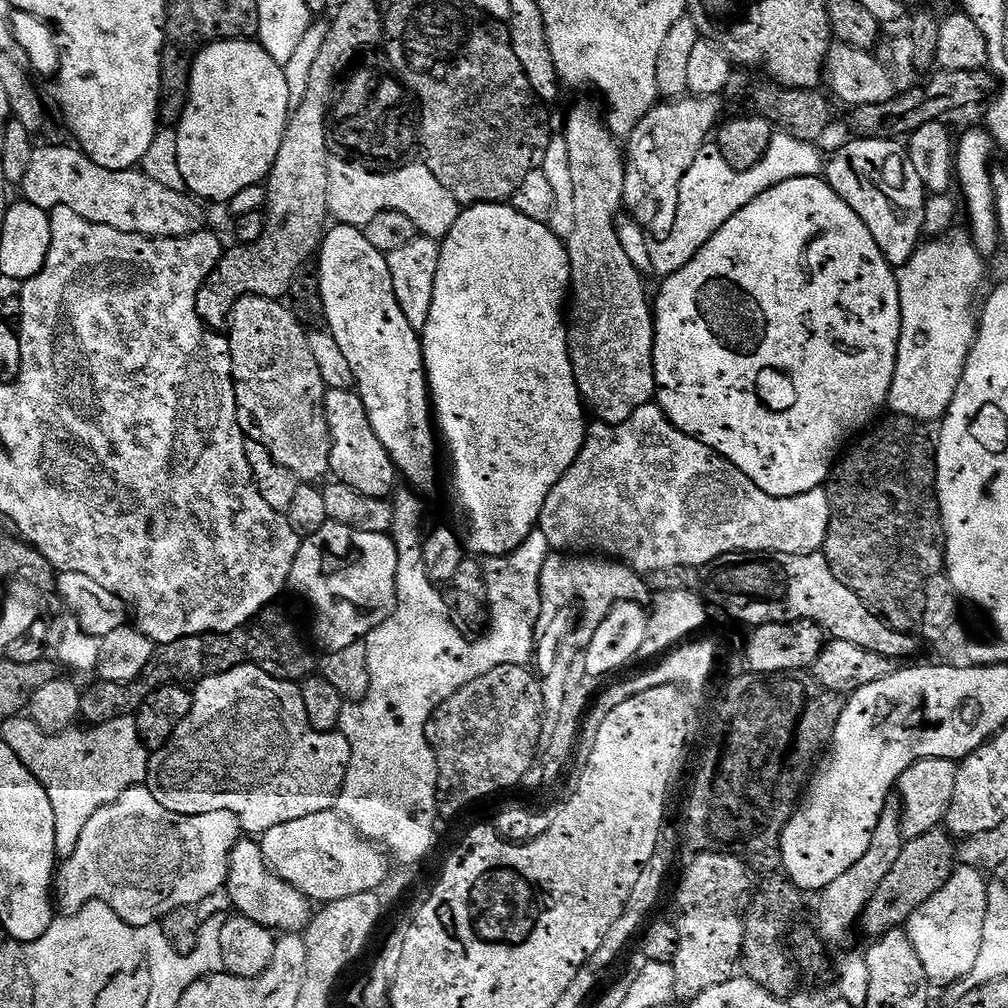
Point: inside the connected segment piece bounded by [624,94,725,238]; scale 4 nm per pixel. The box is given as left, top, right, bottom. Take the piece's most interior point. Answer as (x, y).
(663, 146)

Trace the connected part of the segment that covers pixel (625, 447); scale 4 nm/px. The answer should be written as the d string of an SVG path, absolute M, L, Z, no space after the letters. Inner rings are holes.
M653 402L634 410L634 414L630 414L630 418L626 418L626 422L621 424L596 422L589 427L588 435L584 438L584 445L574 466L570 466L570 470L566 470L566 474L560 479L558 486L554 486L554 490L550 490L550 498L546 498L546 506L542 506L538 529L546 534L550 548L557 553L588 554L593 552L603 554L605 557L628 565L635 572L650 574L654 570L670 570L674 566L686 566L698 570L714 558L731 552L781 552L782 554L807 556L809 552L818 552L823 549L831 517L832 497L823 487L797 496L766 494L766 490L758 490L758 486L754 486L754 482L750 482L750 478L746 478L746 474L742 474L742 470L738 470L725 456L720 455L710 446L682 434L682 430L678 430L668 421L668 415L660 409L659 404Z

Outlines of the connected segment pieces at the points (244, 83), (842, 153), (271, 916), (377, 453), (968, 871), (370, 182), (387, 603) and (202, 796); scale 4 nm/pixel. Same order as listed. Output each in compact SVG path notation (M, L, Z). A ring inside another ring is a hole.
M255 39L220 40L216 44L210 44L207 48L202 48L195 53L192 61L192 85L188 95L188 105L176 128L176 133L178 134L178 170L182 170L185 189L195 199L201 202L207 202L207 200L230 202L234 198L234 194L239 194L241 190L246 190L246 186L264 184L267 181L270 170L274 166L274 158L278 158L278 150L282 146L284 131L290 119L290 109L294 104L292 88L288 85L288 76L284 72L287 72L285 65L274 62L274 58L270 58L268 51Z
M852 138L836 150L826 164L828 185L866 222L866 230L878 242L878 250L893 269L901 268L920 247L924 231L926 189L907 147L900 140Z
M242 838L236 844L231 854L231 865L228 868L228 881L225 891L234 909L239 915L250 918L284 934L300 934L307 931L314 917L314 904L304 893L290 883L286 883L269 866L265 856L261 854L259 841L252 838Z
M327 389L324 393L324 413L332 439L331 475L341 484L362 494L370 494L370 498L388 500L398 487L396 463L390 458L386 446L378 442L378 434L374 434L374 426L370 426L370 418L359 392Z
M957 867L948 884L926 902L913 914L907 922L906 931L918 950L918 958L922 958L922 966L926 966L926 978L929 985L953 984L959 985L962 978L966 978L974 970L974 962L978 962L978 953L982 951L982 926L986 926L986 910L988 909L989 881L985 873L976 868Z
M348 158L339 159L328 161L328 211L333 221L363 230L374 214L394 210L406 214L421 237L437 242L458 222L462 206L423 162L408 162L395 170L373 170Z
M326 523L314 535L303 537L300 549L294 558L294 566L288 575L291 591L301 592L314 607L316 612L316 628L324 639L324 652L331 653L346 649L357 638L367 637L372 629L378 627L386 618L392 616L396 609L396 579L398 578L398 550L388 534L370 534L362 530L354 530L350 526ZM357 608L360 617L355 620L347 616Z
M250 663L195 685L190 714L174 730L170 742L148 757L146 786L174 814L229 812L240 819L245 833L259 838L266 830L274 830L274 826L335 809L351 757L352 747L343 732L319 732L310 726L302 694L293 681L279 680L266 669Z

